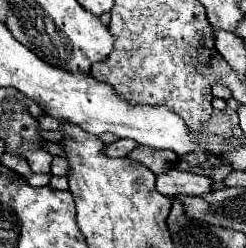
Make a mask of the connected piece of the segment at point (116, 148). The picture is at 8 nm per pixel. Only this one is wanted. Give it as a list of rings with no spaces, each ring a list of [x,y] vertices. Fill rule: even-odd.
[[[116,139],[114,143],[108,143],[104,147],[104,153],[108,157],[126,157],[138,143],[132,141],[132,139]]]

